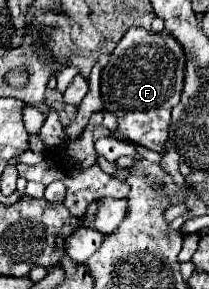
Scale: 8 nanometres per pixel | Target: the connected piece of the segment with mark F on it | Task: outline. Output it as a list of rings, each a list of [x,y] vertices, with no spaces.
[[[128,29],[116,45],[102,71],[104,109],[118,117],[116,139],[140,143],[152,151],[162,151],[168,139],[170,111],[178,105],[184,85],[184,53],[168,33],[150,33],[146,29]]]

